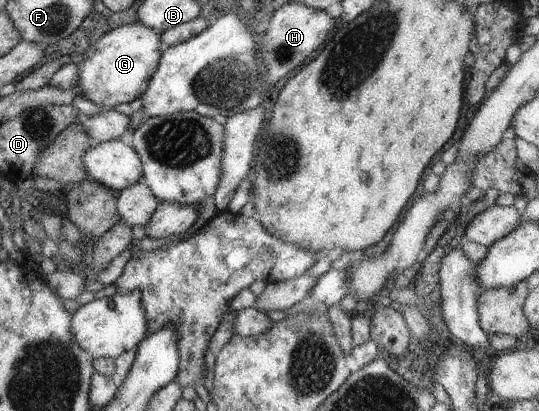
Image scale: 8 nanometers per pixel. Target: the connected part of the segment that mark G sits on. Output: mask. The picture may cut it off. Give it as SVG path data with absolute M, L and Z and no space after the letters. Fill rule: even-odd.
M136 22L110 30L84 53L79 66L79 84L84 98L112 108L122 102L136 105L162 56L163 40L156 29Z

